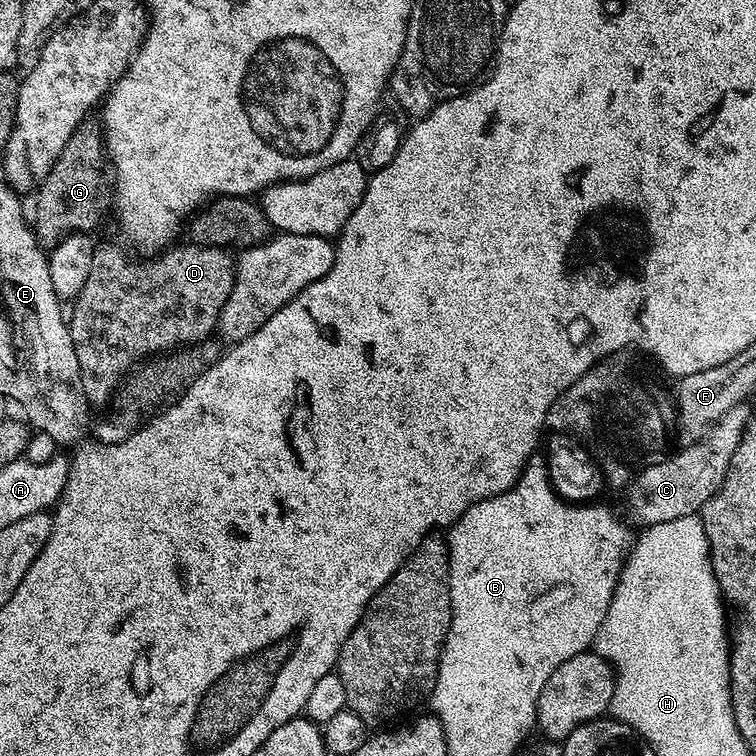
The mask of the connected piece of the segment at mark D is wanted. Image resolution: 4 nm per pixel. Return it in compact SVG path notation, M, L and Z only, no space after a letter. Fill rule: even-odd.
M183 243L169 246L151 258L140 258L144 260L131 260L116 244L100 244L95 249L86 284L71 305L72 316L70 312L67 317L74 354L78 354L78 388L89 405L106 403L120 376L127 377L141 362L181 346L197 345L198 340L216 332L216 322L236 277L233 253L226 248Z

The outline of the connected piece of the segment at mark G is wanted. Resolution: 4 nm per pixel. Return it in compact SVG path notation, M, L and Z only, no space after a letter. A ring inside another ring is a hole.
M89 118L83 120L78 126L78 130L74 130L74 134L70 138L70 142L66 142L66 150L62 150L62 154L58 154L58 162L54 162L54 166L50 170L50 174L39 181L38 187L35 189L34 197L36 196L36 224L34 220L34 231L37 240L45 249L51 250L61 239L75 233L77 230L92 230L96 223L100 220L100 211L104 208L104 168L106 172L106 149L104 146L104 133L101 125L94 122L95 119Z

